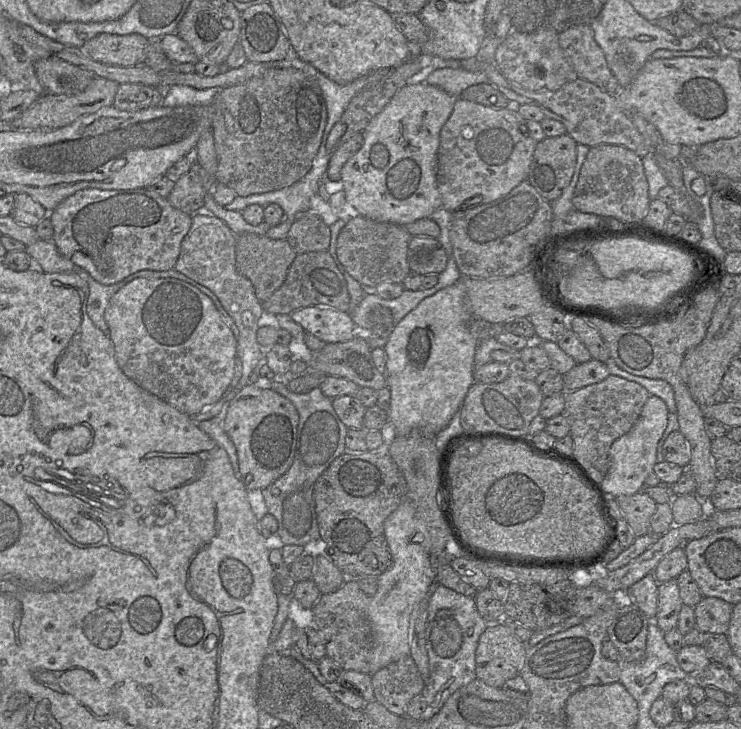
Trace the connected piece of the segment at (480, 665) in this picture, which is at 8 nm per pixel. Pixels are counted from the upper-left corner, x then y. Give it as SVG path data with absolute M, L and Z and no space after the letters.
M503 621L489 624L476 649L476 677L489 686L501 688L507 680L520 675L527 647Z

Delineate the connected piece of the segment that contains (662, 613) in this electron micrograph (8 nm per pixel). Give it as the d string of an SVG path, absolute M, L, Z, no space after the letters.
M677 579L658 583L658 606L653 621L667 632L676 628L680 610L683 606Z

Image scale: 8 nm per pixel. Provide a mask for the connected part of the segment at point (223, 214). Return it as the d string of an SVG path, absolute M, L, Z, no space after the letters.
M212 190L205 196L204 208L209 211L210 215L221 219L235 235L248 232L258 235L266 235L271 227L265 221L258 225L249 224L243 217L241 211L227 210L224 206L217 204L213 198Z

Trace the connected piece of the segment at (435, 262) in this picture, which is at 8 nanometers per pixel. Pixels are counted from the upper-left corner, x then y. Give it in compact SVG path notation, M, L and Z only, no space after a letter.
M412 236L407 254L410 270L420 274L440 274L446 268L447 255L437 238Z

